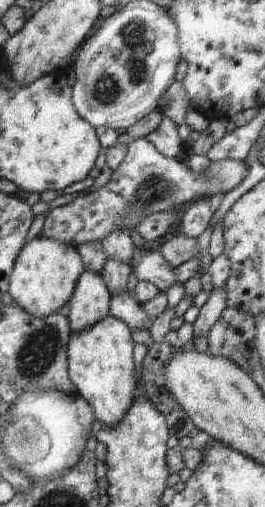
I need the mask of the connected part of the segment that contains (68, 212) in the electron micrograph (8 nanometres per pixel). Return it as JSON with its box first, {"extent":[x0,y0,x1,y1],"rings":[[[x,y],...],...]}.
{"extent":[41,138,248,249],"rings":[[[136,138],[127,147],[124,161],[116,171],[113,171],[111,180],[95,191],[78,195],[72,202],[50,211],[45,218],[41,235],[74,249],[82,244],[101,243],[114,229],[122,230],[126,236],[131,229],[136,230],[146,218],[153,216],[154,213],[176,210],[182,203],[194,203],[200,199],[210,200],[216,193],[226,195],[228,191],[236,189],[246,175],[248,175],[247,165],[239,159],[209,160],[209,166],[202,173],[192,171],[179,160],[160,155],[146,138]]]}

